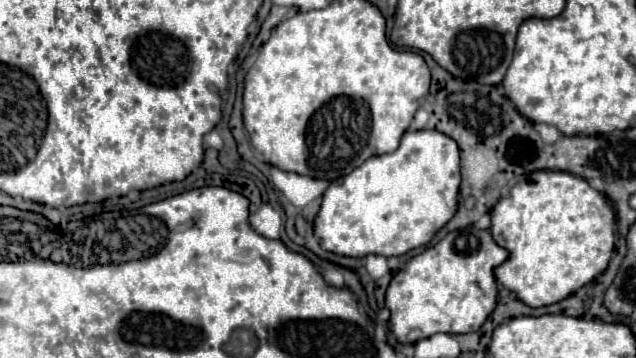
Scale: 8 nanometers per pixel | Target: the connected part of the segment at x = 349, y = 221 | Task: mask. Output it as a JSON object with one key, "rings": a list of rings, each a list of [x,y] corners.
{"rings":[[[440,131],[404,133],[400,147],[392,153],[370,157],[350,175],[336,179],[322,195],[320,211],[314,219],[314,237],[320,247],[346,257],[366,257],[370,253],[382,257],[404,255],[410,249],[426,245],[438,229],[442,229],[456,213],[460,189],[460,151],[454,139]]]}

